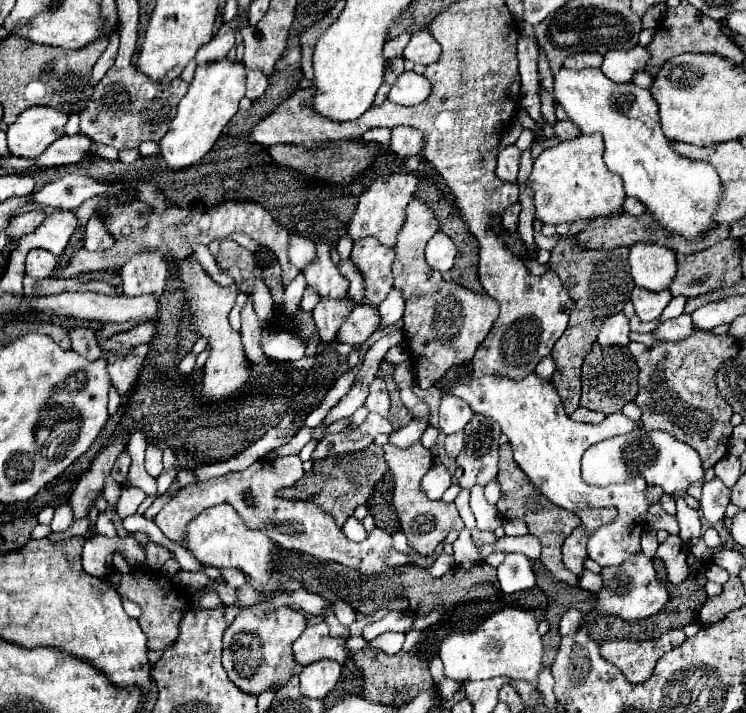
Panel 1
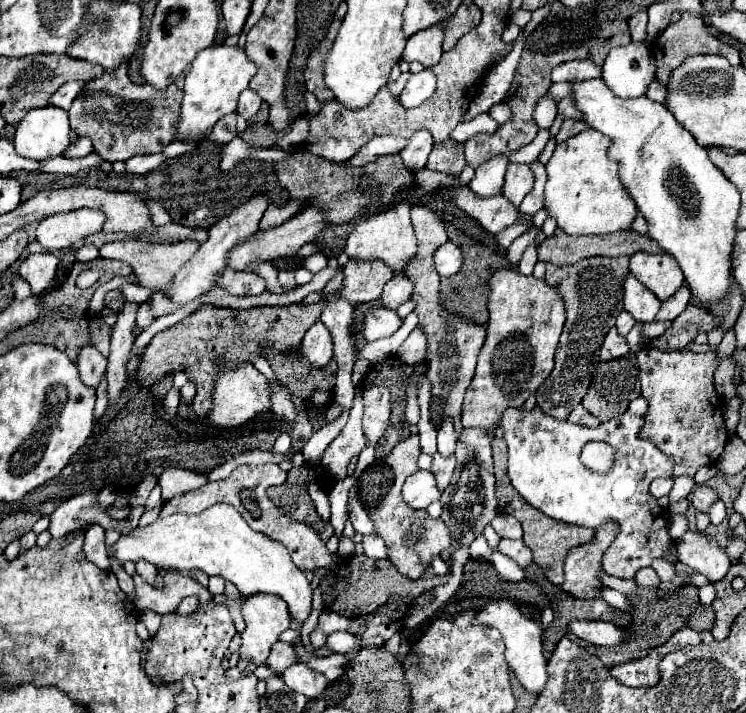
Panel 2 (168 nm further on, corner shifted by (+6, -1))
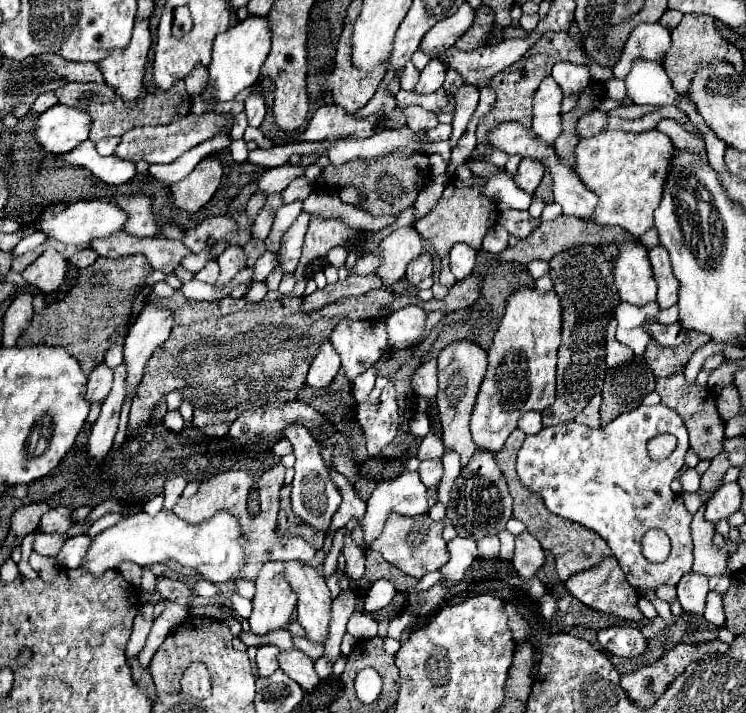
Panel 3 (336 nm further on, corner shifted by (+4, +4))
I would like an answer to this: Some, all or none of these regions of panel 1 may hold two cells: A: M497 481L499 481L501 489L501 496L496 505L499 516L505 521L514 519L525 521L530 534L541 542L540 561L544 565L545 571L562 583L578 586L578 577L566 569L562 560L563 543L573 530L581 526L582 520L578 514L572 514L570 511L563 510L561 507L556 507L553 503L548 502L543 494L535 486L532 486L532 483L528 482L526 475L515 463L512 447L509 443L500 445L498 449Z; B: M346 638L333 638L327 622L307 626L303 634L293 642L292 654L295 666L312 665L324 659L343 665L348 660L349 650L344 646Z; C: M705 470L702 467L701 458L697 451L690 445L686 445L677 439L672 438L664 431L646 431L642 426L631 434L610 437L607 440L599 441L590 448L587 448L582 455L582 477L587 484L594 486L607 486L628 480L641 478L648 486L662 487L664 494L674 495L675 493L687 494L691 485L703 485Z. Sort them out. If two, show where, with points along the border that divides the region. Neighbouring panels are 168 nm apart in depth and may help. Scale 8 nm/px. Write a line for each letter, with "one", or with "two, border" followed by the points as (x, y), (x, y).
A: one
B: one
C: one

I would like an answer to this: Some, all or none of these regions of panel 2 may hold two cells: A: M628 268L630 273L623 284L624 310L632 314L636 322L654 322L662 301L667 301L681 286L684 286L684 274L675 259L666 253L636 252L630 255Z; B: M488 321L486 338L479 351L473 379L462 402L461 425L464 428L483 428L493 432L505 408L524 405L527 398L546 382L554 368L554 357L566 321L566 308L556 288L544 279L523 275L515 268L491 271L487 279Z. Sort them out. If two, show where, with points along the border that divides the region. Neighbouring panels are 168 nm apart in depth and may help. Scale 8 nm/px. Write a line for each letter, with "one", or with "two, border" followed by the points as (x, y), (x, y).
A: two, border (629, 273), (634, 275), (662, 300)
B: one

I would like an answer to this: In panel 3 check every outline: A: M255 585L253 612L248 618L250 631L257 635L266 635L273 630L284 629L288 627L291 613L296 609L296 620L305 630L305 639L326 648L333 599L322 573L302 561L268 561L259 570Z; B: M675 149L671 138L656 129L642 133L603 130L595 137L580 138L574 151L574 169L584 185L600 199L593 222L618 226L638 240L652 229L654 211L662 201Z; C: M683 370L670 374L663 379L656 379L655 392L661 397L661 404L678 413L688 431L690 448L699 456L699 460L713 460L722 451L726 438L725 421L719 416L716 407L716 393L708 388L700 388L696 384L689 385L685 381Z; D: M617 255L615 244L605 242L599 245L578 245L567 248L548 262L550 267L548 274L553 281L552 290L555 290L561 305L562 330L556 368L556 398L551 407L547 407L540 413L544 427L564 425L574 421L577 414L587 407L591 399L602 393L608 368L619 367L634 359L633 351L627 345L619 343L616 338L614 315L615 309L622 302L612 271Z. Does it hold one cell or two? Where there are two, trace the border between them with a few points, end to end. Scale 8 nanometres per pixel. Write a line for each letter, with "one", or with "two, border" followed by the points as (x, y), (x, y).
A: two, border (285, 562), (283, 576), (296, 595), (296, 608)
B: one
C: one
D: two, border (613, 320), (606, 325), (604, 330), (604, 361), (608, 367)

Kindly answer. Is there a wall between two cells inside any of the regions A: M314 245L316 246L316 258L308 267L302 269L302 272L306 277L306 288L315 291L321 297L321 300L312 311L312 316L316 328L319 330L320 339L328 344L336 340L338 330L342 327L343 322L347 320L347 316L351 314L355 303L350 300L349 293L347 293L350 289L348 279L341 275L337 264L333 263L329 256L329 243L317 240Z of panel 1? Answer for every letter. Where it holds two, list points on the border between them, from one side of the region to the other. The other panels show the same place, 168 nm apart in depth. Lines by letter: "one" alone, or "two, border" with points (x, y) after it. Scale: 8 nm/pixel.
A: two, border (321, 298), (335, 299), (349, 299)

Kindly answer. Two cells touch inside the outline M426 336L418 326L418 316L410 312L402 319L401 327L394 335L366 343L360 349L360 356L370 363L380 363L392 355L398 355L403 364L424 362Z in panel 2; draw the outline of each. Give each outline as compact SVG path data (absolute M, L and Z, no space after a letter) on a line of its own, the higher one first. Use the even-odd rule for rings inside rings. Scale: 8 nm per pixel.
M410 312L406 318L402 319L401 327L395 331L394 335L366 343L360 349L360 356L369 360L370 363L380 363L392 355L398 355L401 344L417 326L418 316L414 312Z
M417 326L398 349L399 360L403 361L403 364L408 365L424 362L426 342L426 336L423 335L421 328Z

